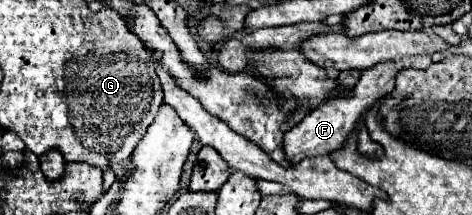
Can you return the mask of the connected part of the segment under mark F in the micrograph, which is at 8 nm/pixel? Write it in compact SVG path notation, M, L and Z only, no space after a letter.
M382 61L366 71L362 71L360 81L356 83L354 91L348 93L348 97L334 97L326 103L322 103L318 109L310 111L300 125L292 127L286 135L284 135L284 153L286 159L290 163L298 163L306 157L318 157L318 155L328 155L336 149L340 149L340 145L346 143L346 139L350 137L350 133L354 131L354 125L360 121L362 113L366 113L378 99L382 99L384 95L394 91L394 79L398 75L396 63L394 61Z

